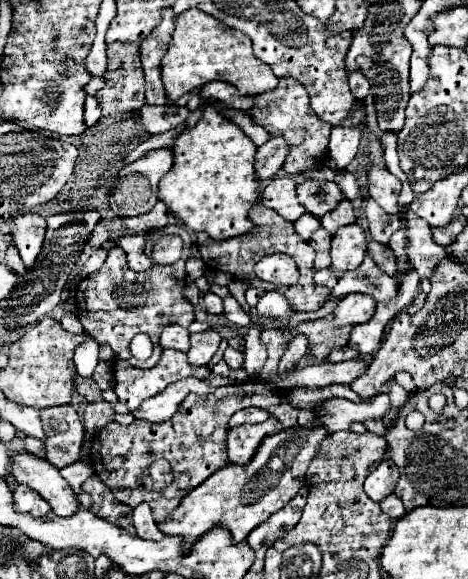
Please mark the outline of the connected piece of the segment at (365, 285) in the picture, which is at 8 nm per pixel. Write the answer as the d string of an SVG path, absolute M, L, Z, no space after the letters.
M365 256L363 264L353 272L341 274L339 282L333 288L335 298L341 298L341 296L347 296L353 292L369 294L377 302L381 302L381 300L391 300L395 296L397 284L395 284L393 276L379 272L379 266L373 260L369 260L369 256Z

